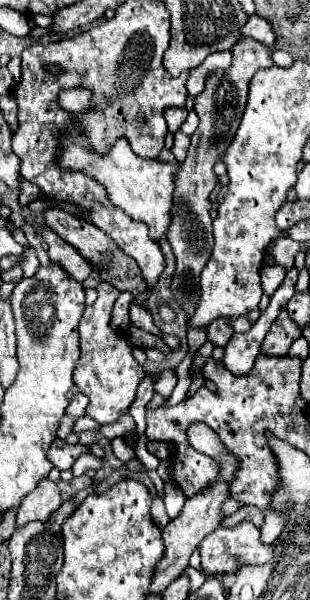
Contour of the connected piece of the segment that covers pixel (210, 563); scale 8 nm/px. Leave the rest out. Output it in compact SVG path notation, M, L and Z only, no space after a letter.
M244 521L238 527L226 529L218 527L214 529L204 541L200 543L200 555L202 555L202 571L206 575L218 575L218 573L236 573L242 565L258 565L272 557L272 545L264 545L260 541L260 531L252 523Z

